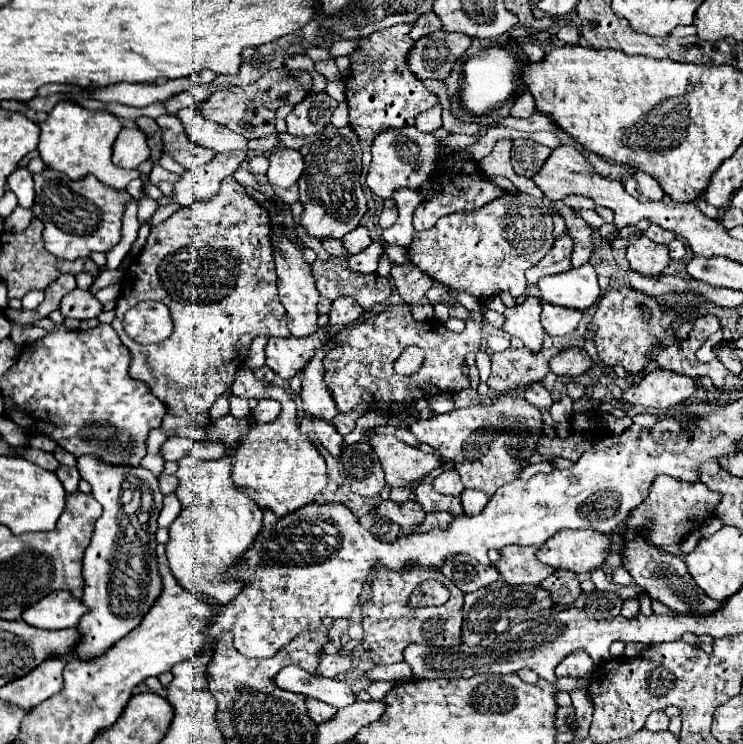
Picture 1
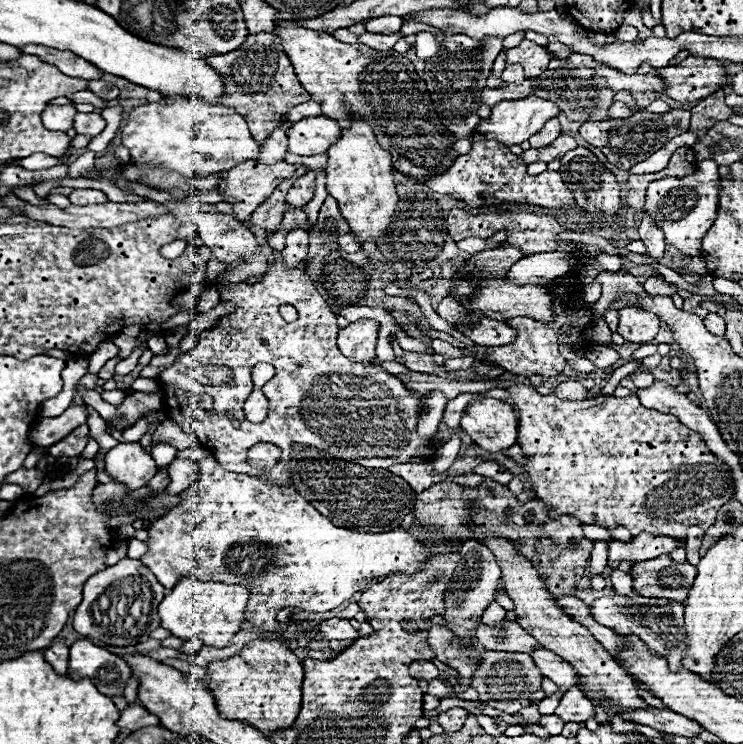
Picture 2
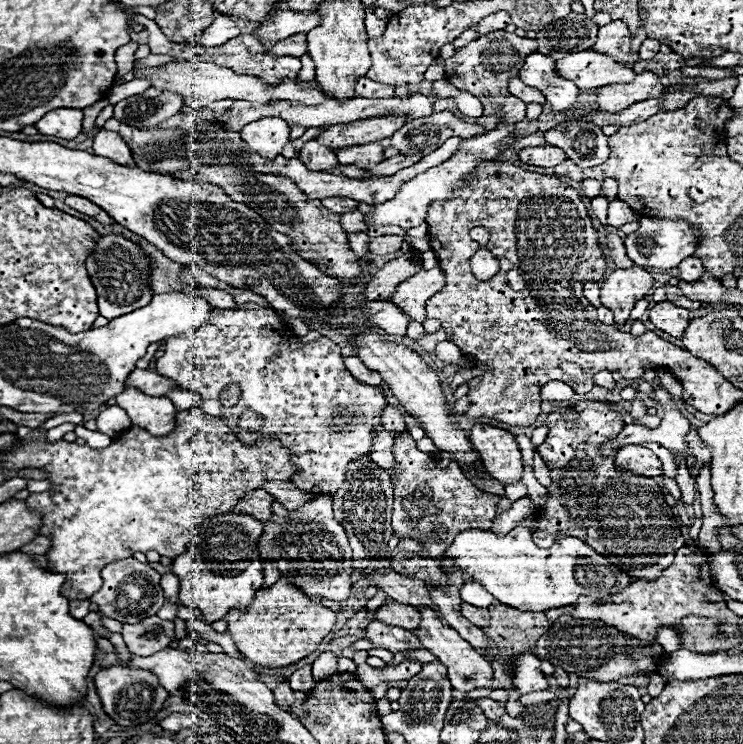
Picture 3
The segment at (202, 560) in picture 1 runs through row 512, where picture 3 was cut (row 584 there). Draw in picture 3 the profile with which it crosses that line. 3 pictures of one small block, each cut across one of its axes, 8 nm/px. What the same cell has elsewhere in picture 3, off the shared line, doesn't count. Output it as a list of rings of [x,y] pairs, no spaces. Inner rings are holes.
[[[218,514],[202,524],[202,530],[190,540],[186,554],[172,560],[172,574],[180,580],[180,602],[200,610],[206,624],[222,620],[230,608],[246,608],[262,588],[262,560],[256,548],[262,526],[260,520],[244,514]]]

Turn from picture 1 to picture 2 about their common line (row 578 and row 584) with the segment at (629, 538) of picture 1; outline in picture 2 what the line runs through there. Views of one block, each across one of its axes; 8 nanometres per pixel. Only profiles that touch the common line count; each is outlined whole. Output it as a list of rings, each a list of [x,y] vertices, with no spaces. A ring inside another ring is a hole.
[[[662,554],[654,560],[634,562],[630,574],[638,594],[654,594],[654,598],[670,598],[684,604],[696,578],[696,566],[674,562]]]

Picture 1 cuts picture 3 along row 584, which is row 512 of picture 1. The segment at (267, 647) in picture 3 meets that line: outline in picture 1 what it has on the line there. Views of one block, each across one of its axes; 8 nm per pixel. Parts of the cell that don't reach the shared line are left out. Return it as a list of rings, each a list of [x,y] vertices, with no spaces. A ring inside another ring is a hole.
[[[284,402],[280,418],[268,424],[256,424],[232,456],[232,482],[250,496],[260,508],[272,510],[278,518],[314,502],[326,486],[326,462],[316,446],[298,428],[296,404]]]

